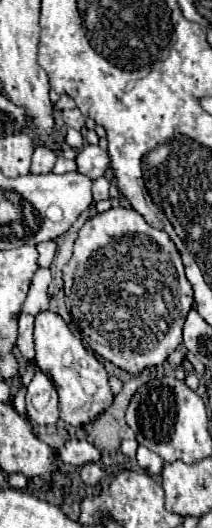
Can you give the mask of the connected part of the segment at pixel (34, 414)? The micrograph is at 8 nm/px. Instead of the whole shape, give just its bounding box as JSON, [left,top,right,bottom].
[26,367,58,425]

